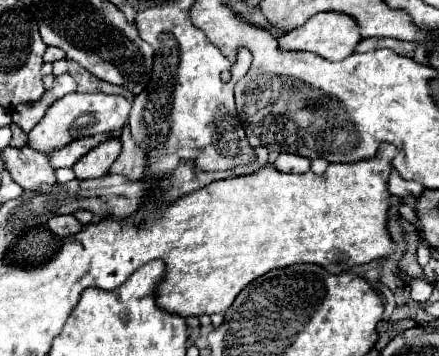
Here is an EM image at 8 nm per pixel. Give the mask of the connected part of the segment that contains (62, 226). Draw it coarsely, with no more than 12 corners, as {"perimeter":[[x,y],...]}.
{"perimeter":[[54,215],[48,229],[54,235],[78,233],[82,229],[74,215]]}

